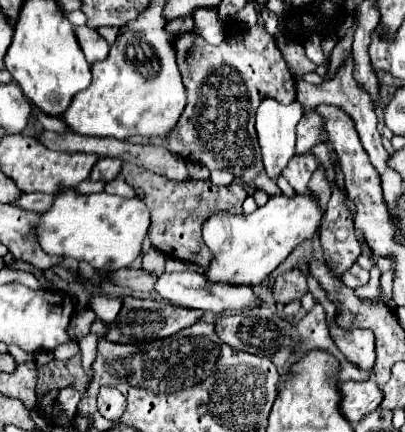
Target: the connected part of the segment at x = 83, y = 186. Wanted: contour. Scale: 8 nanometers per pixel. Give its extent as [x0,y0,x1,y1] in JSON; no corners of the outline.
[75,179,104,195]

